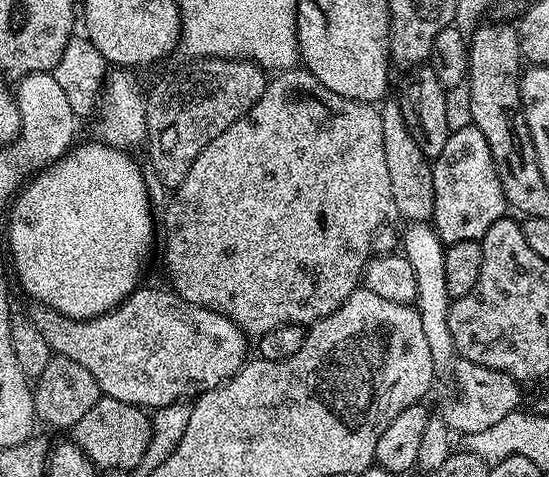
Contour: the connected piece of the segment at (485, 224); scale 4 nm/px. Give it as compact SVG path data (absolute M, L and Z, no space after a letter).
M474 125L449 133L446 148L432 162L434 176L434 212L430 222L445 247L462 240L479 242L490 232L490 224L505 217L509 209L502 192L502 180L496 175L496 165L488 151L482 132Z

